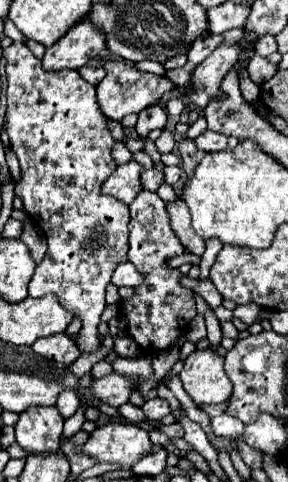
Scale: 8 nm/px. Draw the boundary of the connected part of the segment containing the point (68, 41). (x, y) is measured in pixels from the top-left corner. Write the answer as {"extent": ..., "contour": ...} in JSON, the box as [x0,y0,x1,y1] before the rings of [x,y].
{"extent":[43,18,105,70],"contour":[[[85,18],[75,24],[59,42],[47,48],[43,66],[51,70],[79,70],[105,48],[105,38],[95,32],[91,20]]]}

